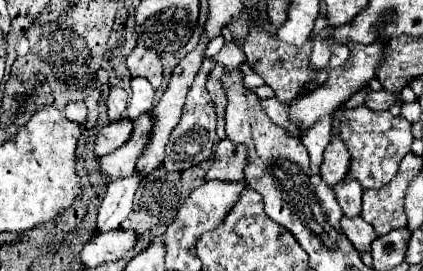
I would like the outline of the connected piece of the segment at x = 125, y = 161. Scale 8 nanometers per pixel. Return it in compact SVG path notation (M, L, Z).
M145 112L141 118L137 118L133 122L133 126L135 126L135 130L133 130L133 136L129 138L129 142L99 160L101 170L109 176L109 180L129 176L135 172L137 158L147 148L151 132L153 132L153 114Z

